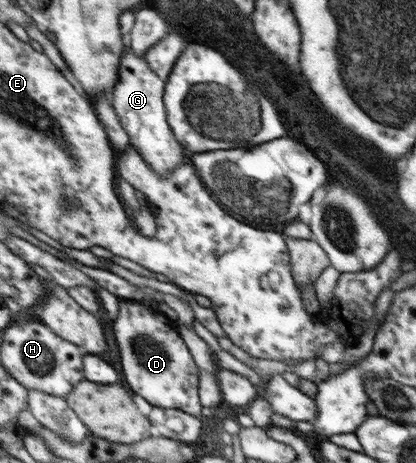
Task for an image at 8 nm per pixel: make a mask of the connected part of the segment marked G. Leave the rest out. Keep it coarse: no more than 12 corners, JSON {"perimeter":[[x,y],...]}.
{"perimeter":[[121,54],[112,106],[154,173],[187,155],[167,121],[165,81]]}

